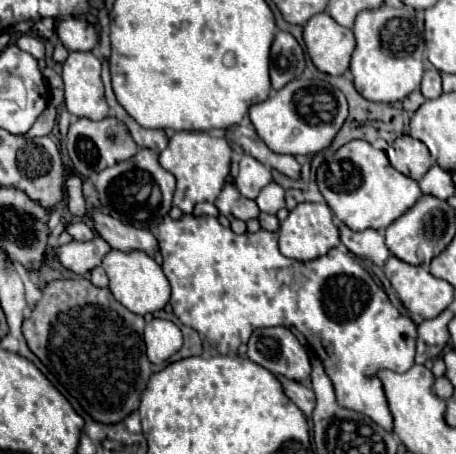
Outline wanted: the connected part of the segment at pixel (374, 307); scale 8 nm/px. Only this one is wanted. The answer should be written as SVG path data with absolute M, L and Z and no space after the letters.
M185 214L181 220L171 220L169 216L163 218L161 226L157 228L157 240L159 240L159 246L161 246L161 256L163 256L163 272L165 276L169 278L171 282L171 306L173 306L173 312L175 316L185 324L185 326L191 326L195 328L203 338L207 338L219 354L233 354L237 352L237 348L241 344L247 342L247 338L251 336L251 330L255 328L267 328L267 326L295 326L309 342L309 346L315 350L315 354L319 356L319 360L323 362L323 368L325 368L325 374L331 378L333 386L335 386L335 396L337 396L337 402L341 406L347 406L349 410L359 410L363 414L367 414L373 422L377 422L379 426L383 426L385 430L391 430L393 428L393 418L391 418L391 412L389 412L389 406L387 406L387 400L385 400L385 394L383 394L383 386L381 382L377 380L375 372L377 370L393 370L393 372L407 372L411 366L413 366L413 358L415 358L415 340L417 340L417 326L413 324L413 320L409 316L403 316L387 298L385 290L383 288L377 288L375 280L369 276L369 272L355 260L351 258L343 248L333 248L331 252L327 252L325 256L319 256L315 258L313 262L297 262L297 260L291 260L291 258L285 258L281 252L279 252L279 246L277 246L277 232L269 232L269 230L259 230L255 234L251 232L245 232L245 234L235 234L231 232L231 228L223 228L217 218L211 218L211 216L203 216L203 218L195 218L193 214Z

